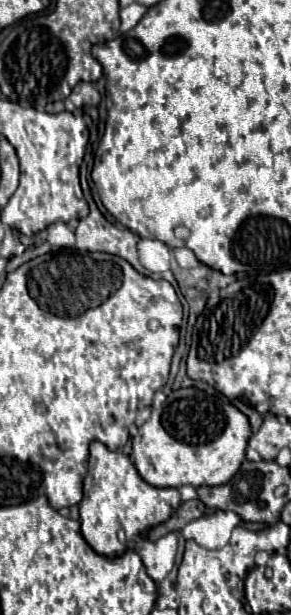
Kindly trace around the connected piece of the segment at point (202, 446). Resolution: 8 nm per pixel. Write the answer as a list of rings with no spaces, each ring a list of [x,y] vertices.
[[[204,382],[196,386],[190,386],[186,390],[176,390],[172,392],[172,394],[178,394],[176,402],[164,402],[162,408],[152,408],[150,418],[138,428],[138,434],[132,440],[134,466],[142,476],[142,480],[148,482],[150,486],[156,486],[156,488],[180,488],[184,484],[190,484],[194,488],[202,484],[220,486],[228,482],[244,462],[244,450],[252,434],[248,418],[212,386]]]

